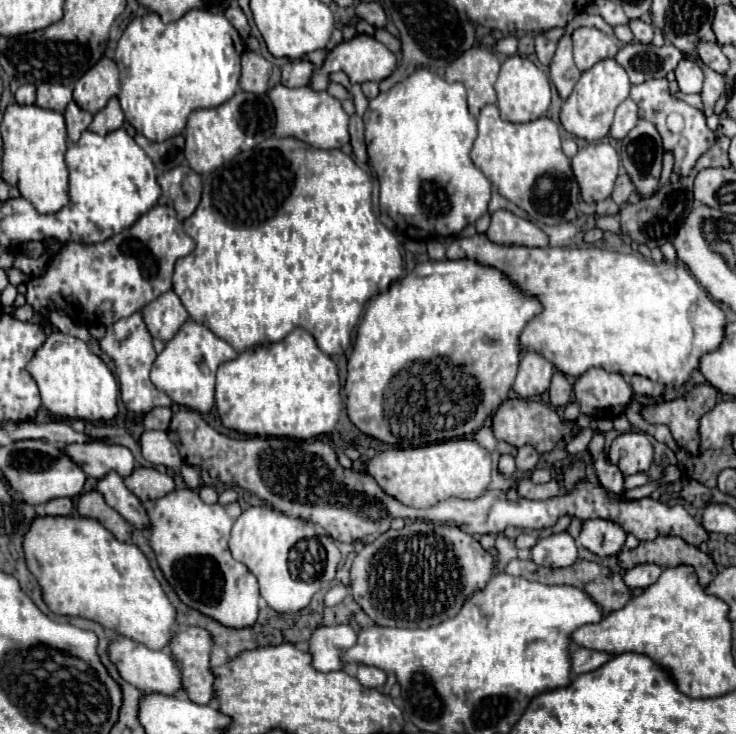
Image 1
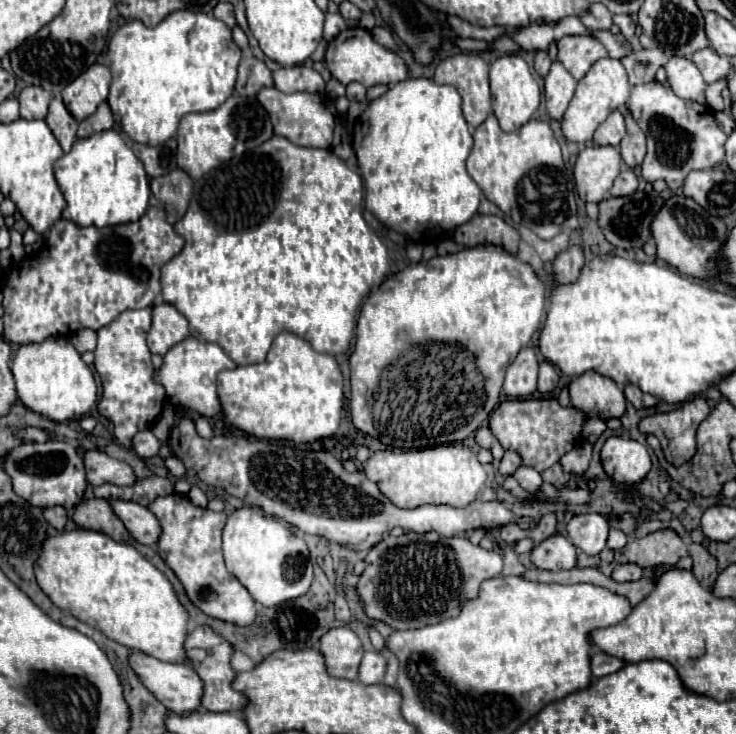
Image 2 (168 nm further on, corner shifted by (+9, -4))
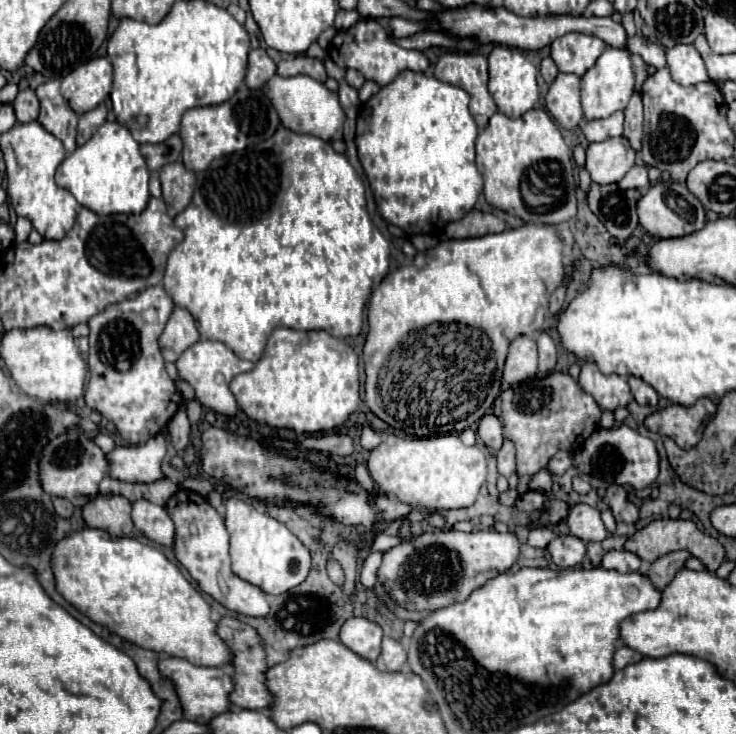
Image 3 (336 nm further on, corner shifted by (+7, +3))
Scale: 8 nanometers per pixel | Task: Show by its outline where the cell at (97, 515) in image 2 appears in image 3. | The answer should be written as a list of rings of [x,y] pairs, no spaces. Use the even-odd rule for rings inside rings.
[[[97,495],[81,511],[87,527],[103,529],[111,537],[131,535],[133,523],[129,513],[131,503],[123,495]]]

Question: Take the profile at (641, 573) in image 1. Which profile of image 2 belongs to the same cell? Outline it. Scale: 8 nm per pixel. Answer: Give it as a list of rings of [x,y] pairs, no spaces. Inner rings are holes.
[[[617,564],[617,568],[613,570],[611,578],[617,582],[631,582],[631,580],[639,580],[643,576],[643,568],[639,568],[637,564]]]

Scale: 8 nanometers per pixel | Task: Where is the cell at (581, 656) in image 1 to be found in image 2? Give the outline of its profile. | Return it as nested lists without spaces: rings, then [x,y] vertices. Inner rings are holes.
[[[593,650],[593,656],[591,656],[591,668],[593,668],[593,676],[595,676],[595,678],[613,674],[613,672],[621,670],[623,666],[625,666],[625,662],[623,662],[621,658],[609,656],[609,654],[601,652],[601,650]]]

